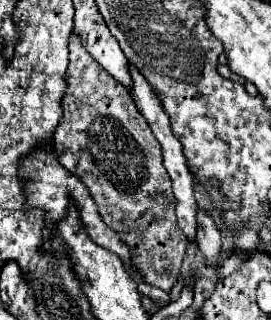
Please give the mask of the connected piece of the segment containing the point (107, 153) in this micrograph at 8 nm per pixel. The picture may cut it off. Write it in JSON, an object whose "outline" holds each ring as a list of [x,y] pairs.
{"outline":[[[74,31],[68,49],[70,63],[66,93],[62,95],[64,113],[54,129],[52,147],[58,161],[88,187],[104,223],[132,249],[132,261],[142,279],[170,293],[186,255],[188,237],[176,223],[176,199],[162,165],[160,143],[156,143],[126,87],[94,63]]]}

